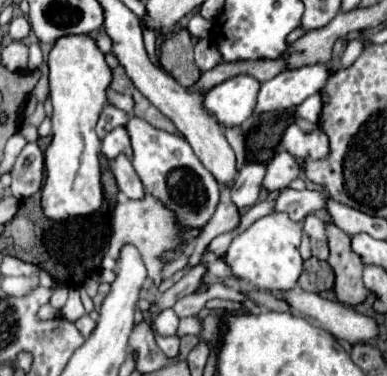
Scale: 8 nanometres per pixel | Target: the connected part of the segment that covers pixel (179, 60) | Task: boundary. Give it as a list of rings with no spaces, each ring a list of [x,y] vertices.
[[[185,28],[165,38],[161,46],[161,64],[163,64],[163,70],[169,72],[185,88],[193,86],[199,80],[201,70],[195,66],[191,34]]]

